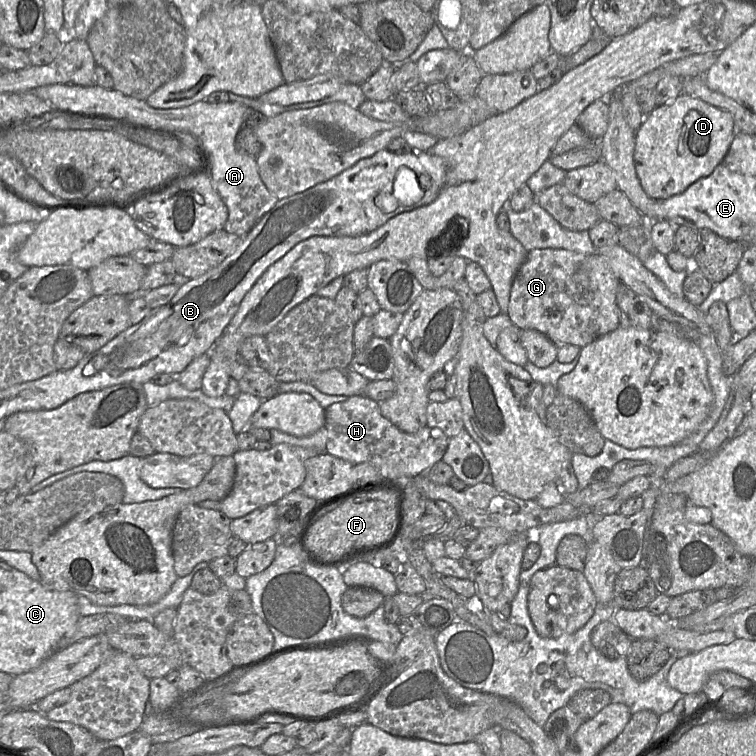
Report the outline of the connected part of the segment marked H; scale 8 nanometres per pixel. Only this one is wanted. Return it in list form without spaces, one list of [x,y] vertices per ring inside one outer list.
[[[364,395],[359,396],[352,396],[348,397],[348,399],[344,402],[338,402],[331,404],[325,409],[325,428],[327,431],[327,443],[326,443],[326,452],[337,457],[341,458],[345,461],[350,462],[353,465],[367,462],[372,464],[374,467],[378,469],[380,474],[382,475],[382,478],[393,478],[401,481],[406,481],[408,479],[411,479],[422,472],[429,469],[431,466],[433,466],[435,463],[442,461],[442,458],[447,450],[448,444],[449,444],[449,437],[447,437],[443,431],[439,428],[432,428],[429,426],[425,426],[424,428],[418,430],[416,433],[406,433],[402,430],[400,430],[397,426],[392,424],[387,418],[385,418],[381,413],[379,409],[379,403],[375,400],[372,400]]]

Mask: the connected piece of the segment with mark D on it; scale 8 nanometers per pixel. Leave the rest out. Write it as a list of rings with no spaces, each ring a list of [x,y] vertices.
[[[680,94],[674,100],[657,106],[646,115],[635,131],[634,166],[644,192],[654,200],[682,193],[692,183],[710,175],[727,154],[735,135],[733,116],[701,99]]]

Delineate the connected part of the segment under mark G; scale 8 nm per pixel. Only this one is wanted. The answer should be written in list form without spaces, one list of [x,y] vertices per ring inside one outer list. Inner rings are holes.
[[[534,249],[514,277],[507,315],[519,329],[533,329],[546,335],[555,344],[572,344],[580,348],[620,326],[616,292],[620,280],[607,261],[597,252],[581,254],[565,249]]]

